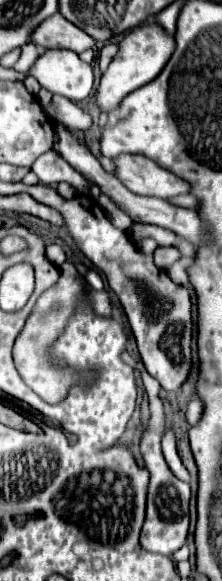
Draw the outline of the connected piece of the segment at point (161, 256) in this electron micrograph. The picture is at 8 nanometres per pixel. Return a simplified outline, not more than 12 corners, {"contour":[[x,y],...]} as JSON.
{"contour":[[178,248],[154,250],[154,262],[160,268],[172,266],[180,260]]}

